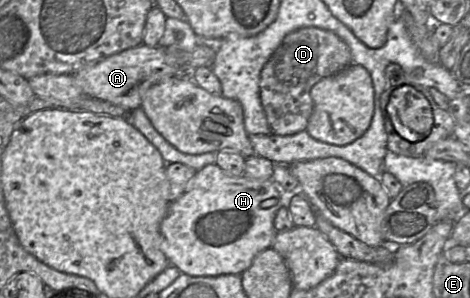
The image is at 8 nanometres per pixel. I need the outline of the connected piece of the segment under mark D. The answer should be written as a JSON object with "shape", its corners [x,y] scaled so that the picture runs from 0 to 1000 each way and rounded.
{"shape":[[[653,91],[609,117],[553,248],[553,336],[577,450],[623,453],[651,436],[666,372],[662,295],[685,262],[717,248],[749,211],[740,154],[704,104]]]}

